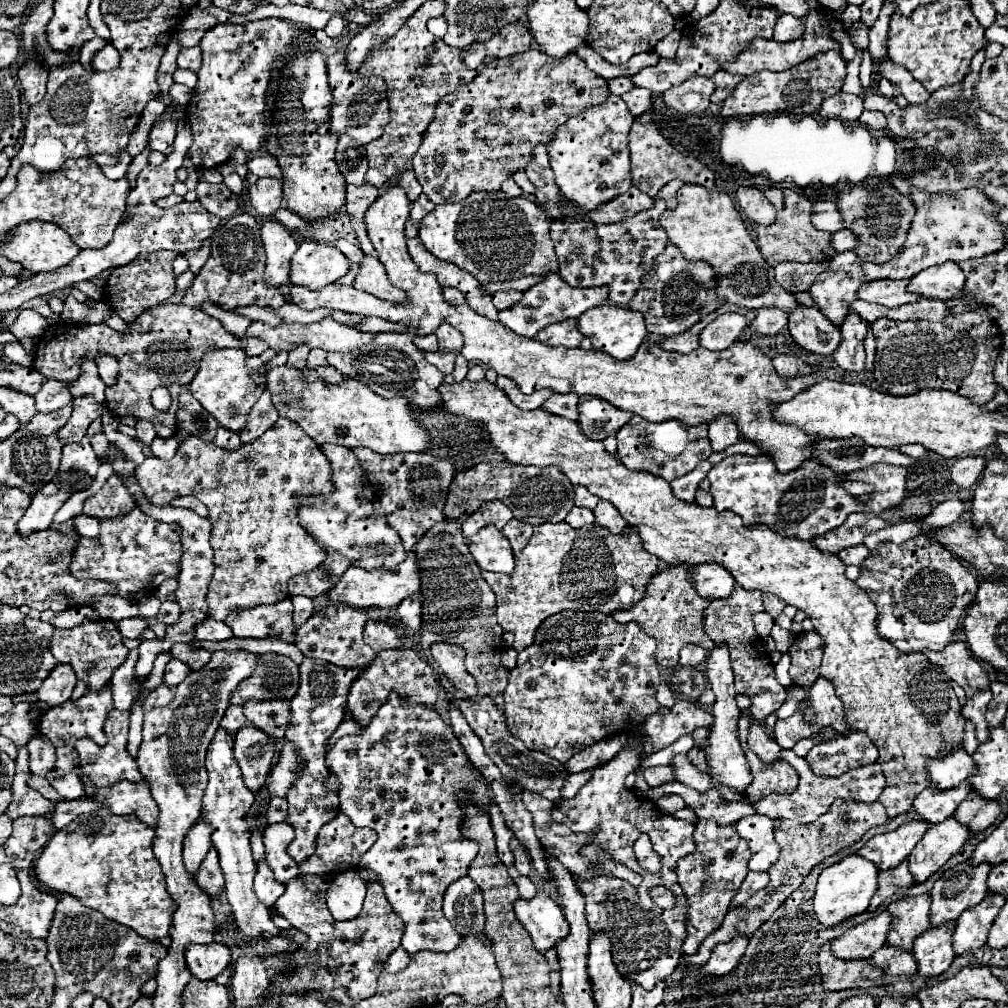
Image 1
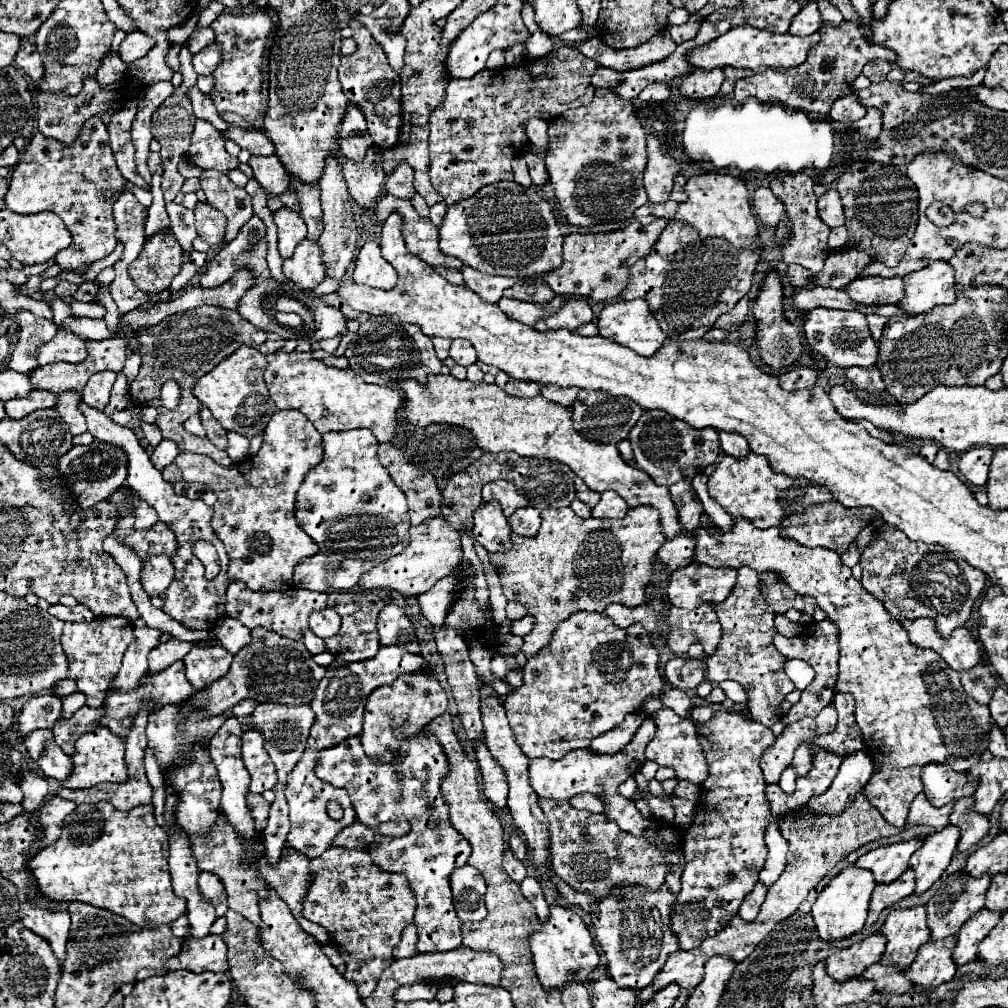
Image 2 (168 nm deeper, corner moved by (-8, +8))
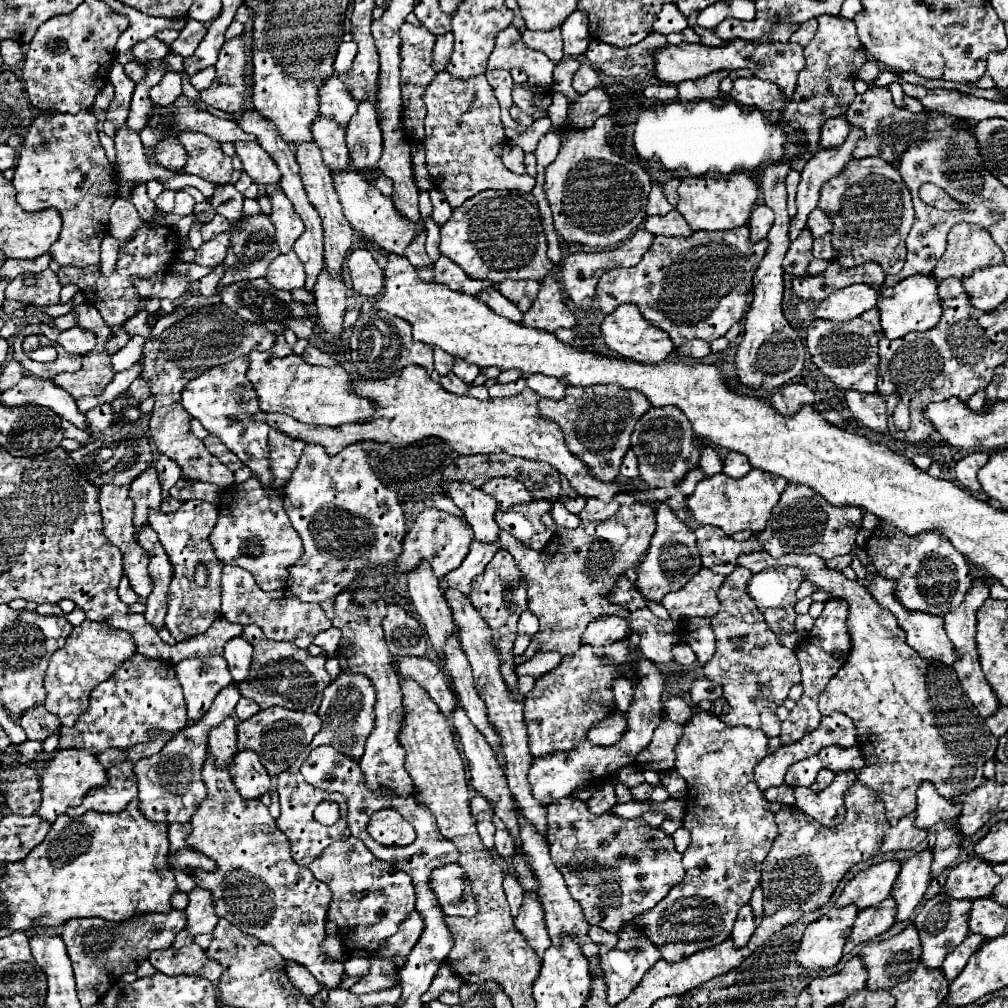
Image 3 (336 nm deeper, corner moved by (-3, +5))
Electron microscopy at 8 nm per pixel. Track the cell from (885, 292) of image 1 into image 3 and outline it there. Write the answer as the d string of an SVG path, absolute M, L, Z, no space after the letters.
M852 284L848 288L840 288L832 292L826 300L818 302L814 310L814 318L832 320L832 322L846 322L868 308L878 304L878 290L866 284Z

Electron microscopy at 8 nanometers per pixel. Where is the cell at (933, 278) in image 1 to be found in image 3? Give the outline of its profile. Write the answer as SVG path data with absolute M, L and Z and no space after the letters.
M910 276L908 280L902 280L900 284L888 288L884 286L880 290L880 298L878 298L878 310L880 310L880 324L882 324L882 334L890 340L902 338L908 332L926 332L932 330L940 316L942 316L942 308L940 308L940 300L936 300L936 280L932 280L932 276Z

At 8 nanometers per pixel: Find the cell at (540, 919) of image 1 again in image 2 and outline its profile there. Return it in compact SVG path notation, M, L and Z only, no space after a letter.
M551 905L549 911L551 911L549 919L545 923L541 923L541 929L533 931L529 937L533 963L535 963L537 975L541 977L541 985L545 985L545 989L563 987L569 981L567 979L569 971L577 971L579 977L575 977L575 979L585 981L587 975L599 965L599 955L595 951L593 939L587 931L583 919L573 909L567 909L561 905Z

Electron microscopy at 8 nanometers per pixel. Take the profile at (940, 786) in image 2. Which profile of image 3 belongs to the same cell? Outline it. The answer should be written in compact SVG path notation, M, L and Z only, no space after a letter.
M924 782L918 792L918 808L916 808L916 828L932 830L938 822L952 822L960 814L960 804L952 804L944 800L936 788Z

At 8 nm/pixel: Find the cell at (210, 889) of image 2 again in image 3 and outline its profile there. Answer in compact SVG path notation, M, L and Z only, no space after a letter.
M194 888L188 894L190 902L186 908L186 930L190 936L196 934L204 934L204 932L212 932L218 916L214 912L214 904L212 904L212 896L208 890L204 888Z

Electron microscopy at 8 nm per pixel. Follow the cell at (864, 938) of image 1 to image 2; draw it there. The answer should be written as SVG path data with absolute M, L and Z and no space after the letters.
M873 933L859 943L837 949L827 957L827 973L835 981L859 977L871 963L879 961L885 951L885 935Z

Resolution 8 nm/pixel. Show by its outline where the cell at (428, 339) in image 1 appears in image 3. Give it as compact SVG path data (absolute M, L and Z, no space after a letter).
M434 350L434 368L440 372L440 376L446 376L452 372L454 356L448 356L444 350Z

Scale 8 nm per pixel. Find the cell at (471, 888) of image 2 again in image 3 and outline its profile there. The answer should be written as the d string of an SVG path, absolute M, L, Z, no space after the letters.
M446 864L428 878L430 890L436 894L438 906L446 916L476 916L476 898L468 888L468 878L458 864Z

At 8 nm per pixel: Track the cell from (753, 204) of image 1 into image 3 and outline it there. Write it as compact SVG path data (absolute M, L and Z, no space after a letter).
M756 206L752 210L752 216L750 216L750 222L748 222L748 228L750 228L750 240L752 242L758 242L758 240L764 240L768 236L768 230L772 228L772 222L774 222L774 212L768 208L768 206Z

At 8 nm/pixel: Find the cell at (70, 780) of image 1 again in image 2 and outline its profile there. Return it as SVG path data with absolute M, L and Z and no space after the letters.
M57 743L49 745L49 749L45 749L45 753L41 755L41 761L37 761L37 763L39 763L41 771L47 777L55 779L57 783L67 781L71 777L71 773L73 773L73 761L71 761L71 757L65 755Z

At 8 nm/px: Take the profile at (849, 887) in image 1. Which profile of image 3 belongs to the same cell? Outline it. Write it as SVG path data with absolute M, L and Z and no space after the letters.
M834 906L824 918L808 924L796 950L796 962L806 970L828 970L836 966L856 914L856 908Z

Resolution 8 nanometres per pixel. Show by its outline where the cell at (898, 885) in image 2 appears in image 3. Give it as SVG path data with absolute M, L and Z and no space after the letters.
M886 898L876 908L866 908L864 912L858 912L852 932L844 946L844 954L850 954L854 946L884 934L894 924L894 912L896 912L896 908L894 908L892 898Z

